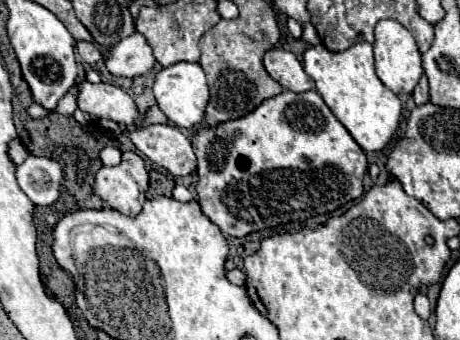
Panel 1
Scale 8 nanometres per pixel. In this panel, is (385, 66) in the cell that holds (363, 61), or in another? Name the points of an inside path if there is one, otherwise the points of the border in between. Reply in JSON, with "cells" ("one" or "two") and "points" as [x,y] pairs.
{"cells":"two","points":[[372,44],[377,77],[393,93],[401,96]]}

